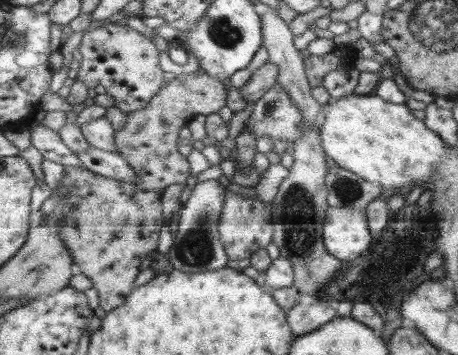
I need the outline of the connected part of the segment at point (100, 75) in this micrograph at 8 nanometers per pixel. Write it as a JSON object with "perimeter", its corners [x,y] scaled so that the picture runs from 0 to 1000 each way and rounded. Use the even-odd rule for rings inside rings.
{"perimeter":[[[240,56],[212,68],[188,90],[170,135],[181,163],[168,223],[194,248],[236,259],[251,276],[253,299],[277,324],[321,304],[362,239],[343,124],[284,70]]]}

